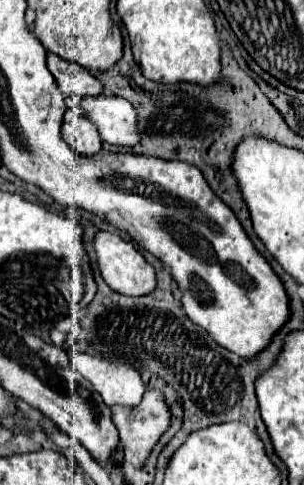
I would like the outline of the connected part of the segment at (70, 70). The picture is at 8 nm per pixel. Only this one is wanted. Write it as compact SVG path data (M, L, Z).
M47 53L47 67L57 81L57 87L67 97L85 97L85 95L99 95L101 81L97 81L87 69L81 65L63 61L55 53Z

